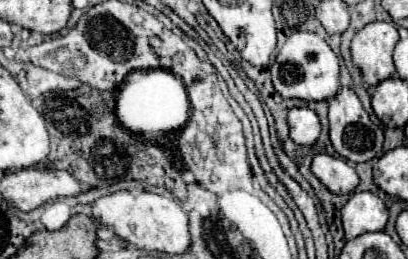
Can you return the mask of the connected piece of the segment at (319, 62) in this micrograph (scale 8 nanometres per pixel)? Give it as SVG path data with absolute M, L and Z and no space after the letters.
M296 31L286 39L286 43L276 55L274 65L270 67L270 73L274 89L282 97L296 97L302 101L324 101L334 97L340 89L336 53L320 35L310 31Z

